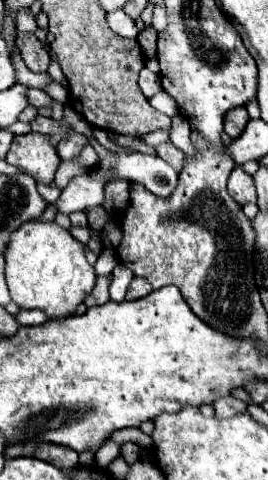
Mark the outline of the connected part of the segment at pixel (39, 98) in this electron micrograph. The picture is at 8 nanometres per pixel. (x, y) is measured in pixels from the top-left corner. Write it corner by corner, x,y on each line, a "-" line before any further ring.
29,88
29,90
27,90
27,100
29,100
29,104
33,104
35,108
51,106
51,98
49,98
43,90
37,90
37,88

